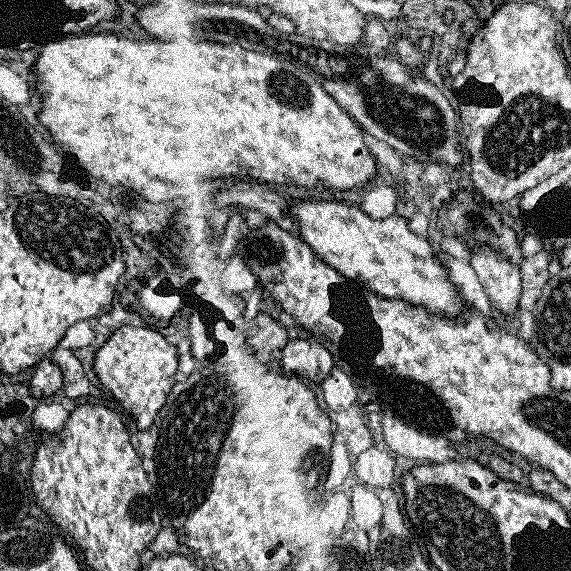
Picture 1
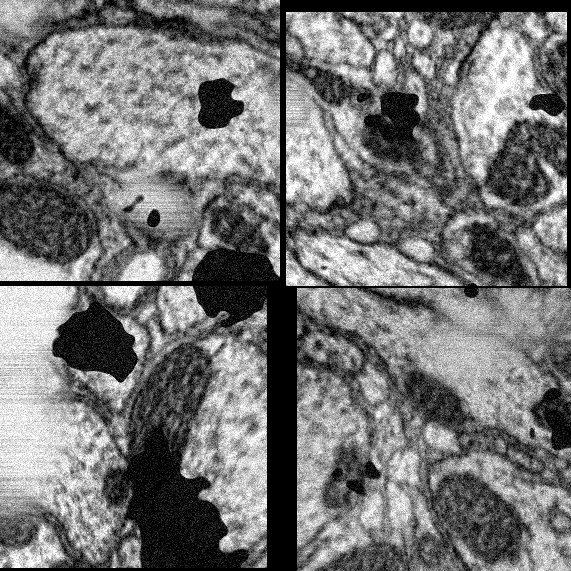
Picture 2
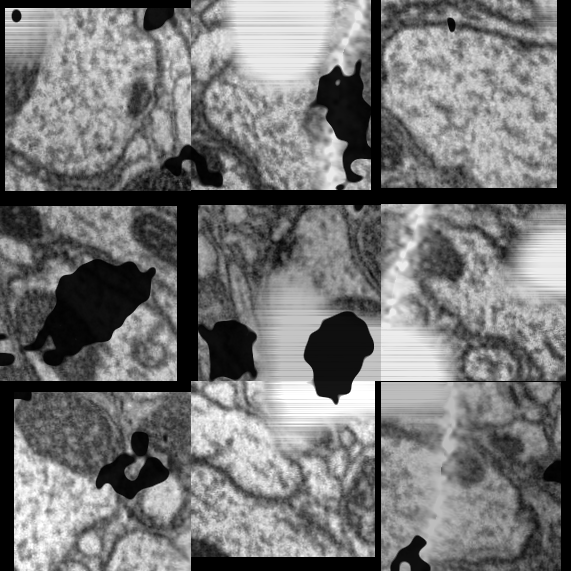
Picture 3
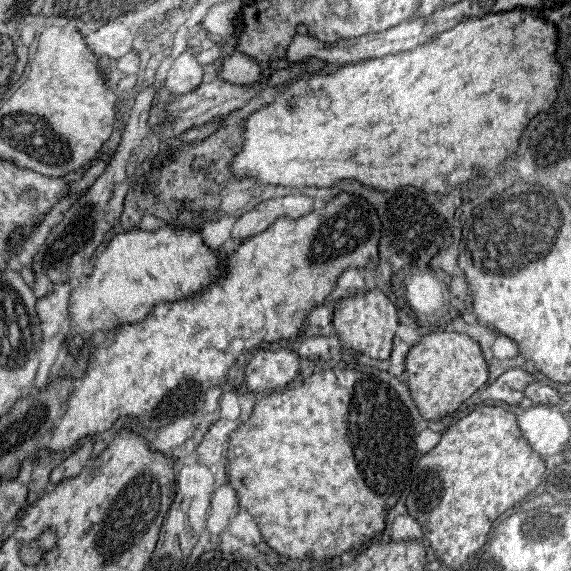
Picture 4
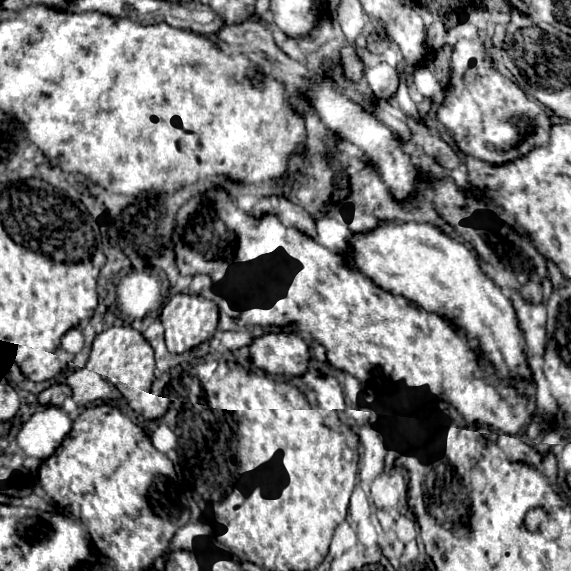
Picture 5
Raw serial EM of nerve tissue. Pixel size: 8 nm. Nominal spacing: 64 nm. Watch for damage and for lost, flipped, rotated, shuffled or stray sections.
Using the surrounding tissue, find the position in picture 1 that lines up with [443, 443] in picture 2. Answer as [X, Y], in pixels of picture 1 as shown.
[413, 444]

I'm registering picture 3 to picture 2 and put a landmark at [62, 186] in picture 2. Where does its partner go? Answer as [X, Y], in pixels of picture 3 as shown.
[84, 399]

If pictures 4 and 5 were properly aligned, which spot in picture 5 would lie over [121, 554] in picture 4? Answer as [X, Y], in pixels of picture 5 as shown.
[462, 547]

